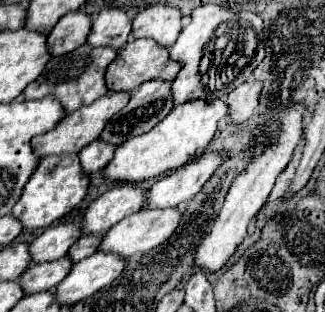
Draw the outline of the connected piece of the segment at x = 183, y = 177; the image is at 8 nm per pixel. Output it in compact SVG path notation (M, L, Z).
M207 152L205 156L197 158L195 162L189 162L185 168L179 168L175 172L169 172L167 176L159 178L145 196L145 210L155 208L175 208L177 204L189 202L201 186L209 180L209 176L215 172L215 168L221 164L221 154Z

